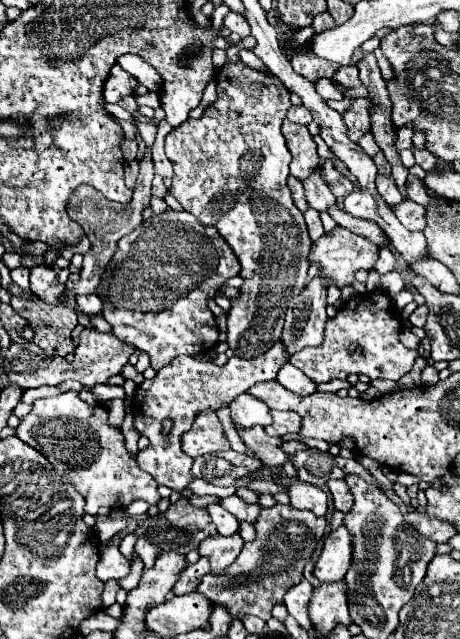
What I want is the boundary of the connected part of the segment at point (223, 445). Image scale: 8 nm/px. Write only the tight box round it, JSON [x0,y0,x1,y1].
[181,410,229,458]

